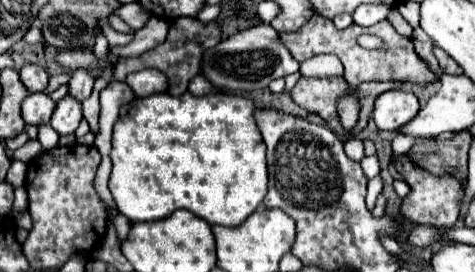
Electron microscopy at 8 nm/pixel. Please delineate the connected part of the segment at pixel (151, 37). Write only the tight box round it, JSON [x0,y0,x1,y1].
[110,17,170,63]

